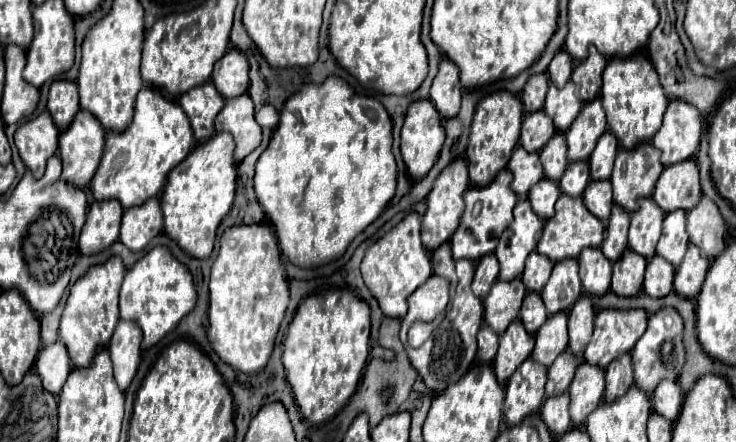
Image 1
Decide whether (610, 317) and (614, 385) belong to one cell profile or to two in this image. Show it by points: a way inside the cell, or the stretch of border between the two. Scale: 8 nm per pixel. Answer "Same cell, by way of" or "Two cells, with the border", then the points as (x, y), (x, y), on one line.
Two cells, with the border (605, 369), (613, 360), (615, 360), (615, 358), (618, 358), (619, 356), (622, 356), (626, 353), (631, 353)

